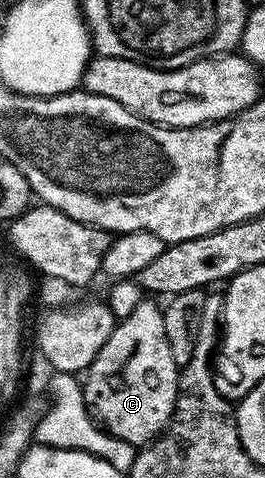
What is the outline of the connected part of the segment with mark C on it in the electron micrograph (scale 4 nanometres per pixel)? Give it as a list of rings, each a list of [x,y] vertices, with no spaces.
[[[145,301],[130,313],[130,317],[119,320],[110,333],[106,345],[94,357],[82,379],[84,400],[88,412],[93,419],[109,431],[114,437],[122,437],[122,441],[130,441],[137,445],[151,443],[168,425],[172,411],[176,408],[176,381],[178,368],[174,357],[170,357],[170,341],[166,341],[166,325],[161,304]]]

